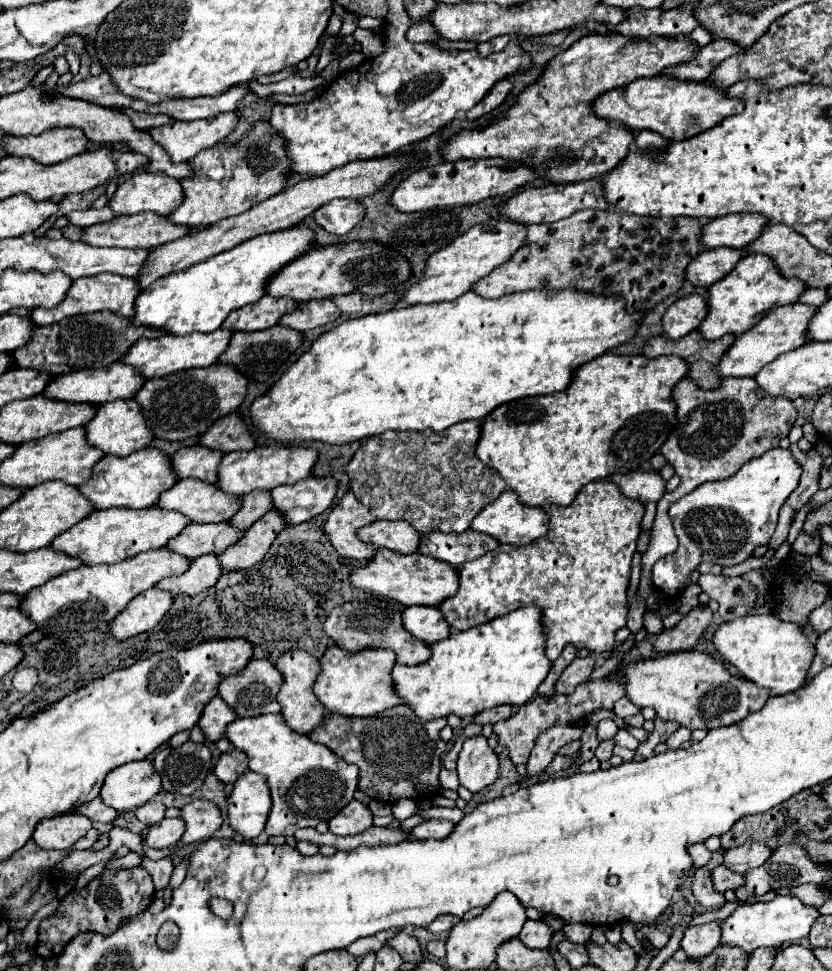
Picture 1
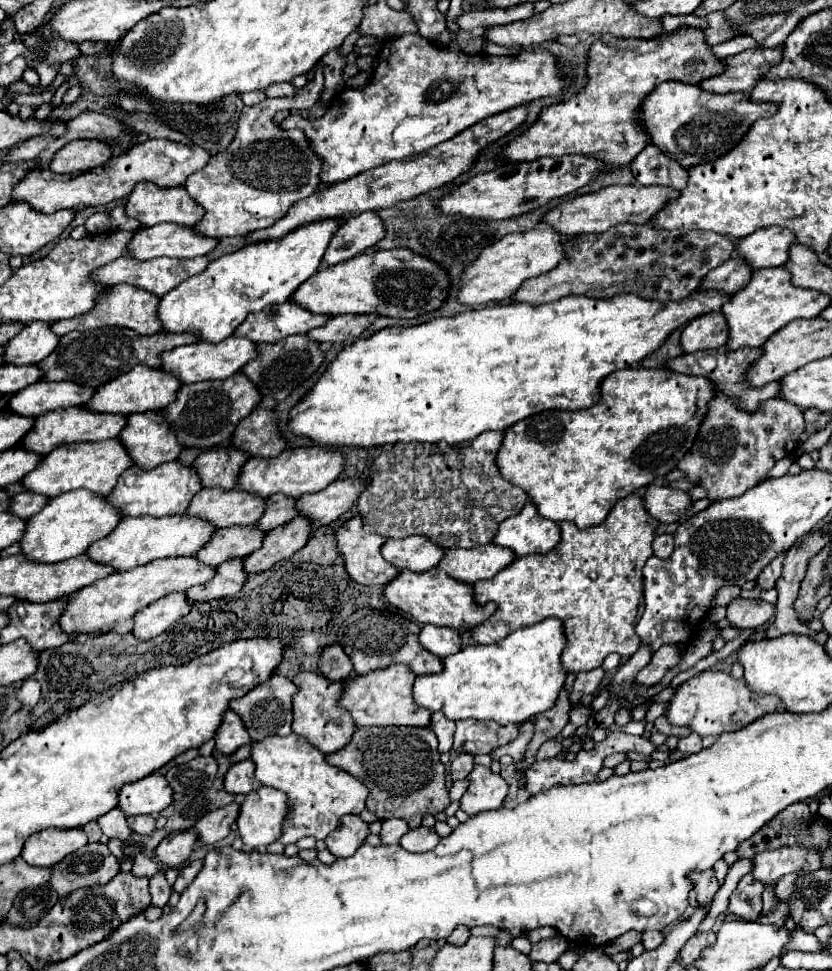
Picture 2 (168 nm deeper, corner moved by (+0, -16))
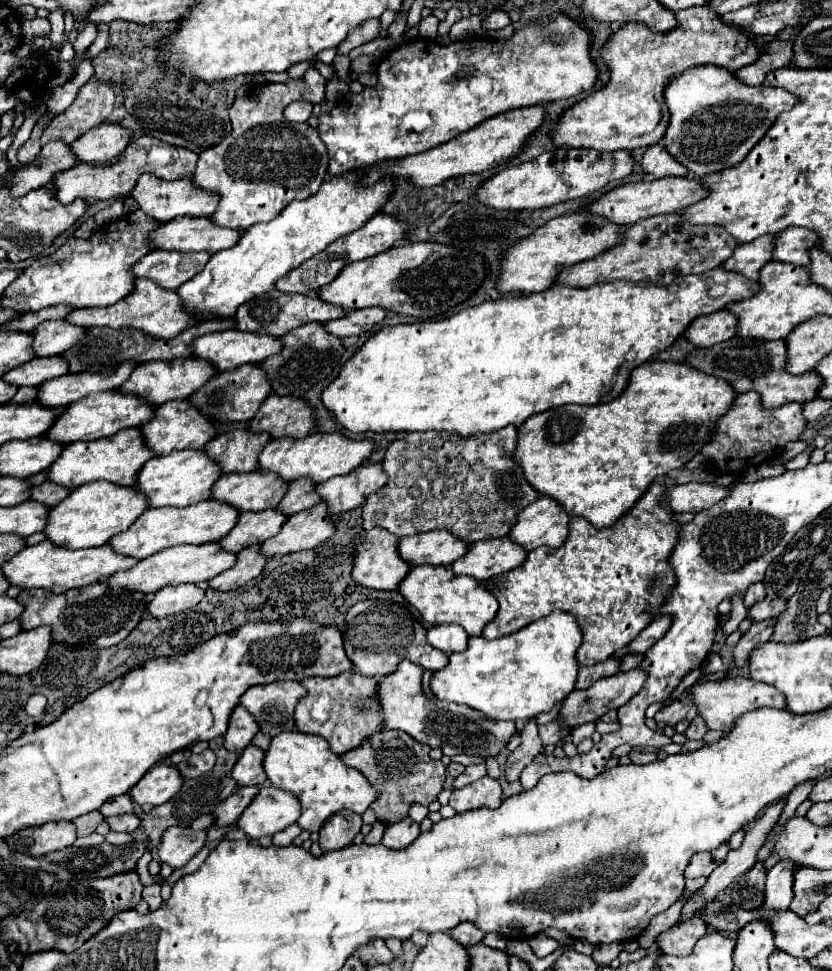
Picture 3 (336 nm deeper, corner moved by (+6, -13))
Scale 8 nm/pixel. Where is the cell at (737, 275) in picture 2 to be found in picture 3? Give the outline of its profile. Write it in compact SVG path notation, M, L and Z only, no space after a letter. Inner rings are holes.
M769 235L759 237L751 243L741 243L733 255L721 265L725 271L741 273L749 281L757 281L759 269L769 261Z

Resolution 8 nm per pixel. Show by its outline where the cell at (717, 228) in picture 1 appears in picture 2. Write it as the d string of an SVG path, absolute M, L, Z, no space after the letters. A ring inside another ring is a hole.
M763 228L747 238L741 238L737 252L753 268L773 268L787 264L789 248L795 242L795 234L787 228Z

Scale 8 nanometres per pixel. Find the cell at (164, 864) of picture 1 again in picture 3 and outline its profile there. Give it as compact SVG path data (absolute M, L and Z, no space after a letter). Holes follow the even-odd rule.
M153 883L153 885L145 887L143 889L143 899L149 903L149 909L151 911L159 909L161 903L163 903L163 899L161 899L161 885L159 883Z

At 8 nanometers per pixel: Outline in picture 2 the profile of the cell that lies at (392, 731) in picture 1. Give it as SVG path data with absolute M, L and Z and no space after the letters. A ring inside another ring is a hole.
M357 728L351 744L329 754L327 762L353 774L369 788L367 810L375 812L379 820L395 816L405 820L409 828L417 828L427 812L443 812L451 802L445 786L445 766L437 752L437 736L431 728Z

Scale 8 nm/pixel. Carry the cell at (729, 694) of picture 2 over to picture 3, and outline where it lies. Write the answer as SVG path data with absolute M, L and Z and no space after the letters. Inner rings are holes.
M725 677L721 681L697 681L689 689L689 697L697 705L699 717L705 721L709 729L719 729L719 731L729 731L735 717L755 711L761 707L775 707L775 709L785 709L785 697L773 689L771 685L765 685L761 681L753 681L749 677Z

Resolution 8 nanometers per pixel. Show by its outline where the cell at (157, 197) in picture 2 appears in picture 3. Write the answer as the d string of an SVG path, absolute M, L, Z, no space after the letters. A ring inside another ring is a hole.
M145 173L145 175L139 177L137 185L131 191L131 197L137 201L139 209L143 209L151 219L155 219L159 223L171 221L171 219L181 217L181 215L187 215L187 217L211 217L215 207L217 207L217 201L219 201L219 197L215 193L193 187L191 179L161 181L157 177L153 177L151 173Z

